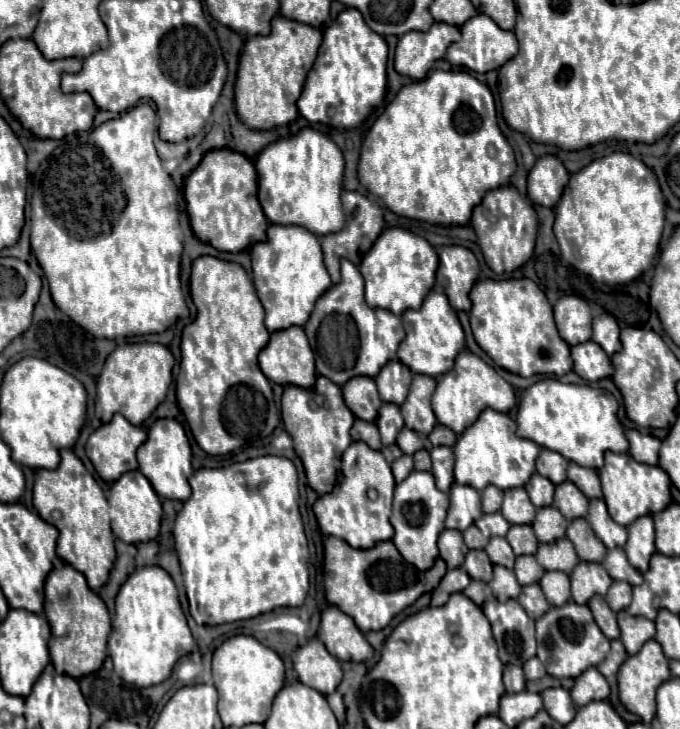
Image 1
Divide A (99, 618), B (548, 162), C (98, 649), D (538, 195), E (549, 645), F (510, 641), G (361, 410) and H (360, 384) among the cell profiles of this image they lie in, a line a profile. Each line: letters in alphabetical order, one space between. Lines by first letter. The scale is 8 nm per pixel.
A C
B D
E
F
G H

